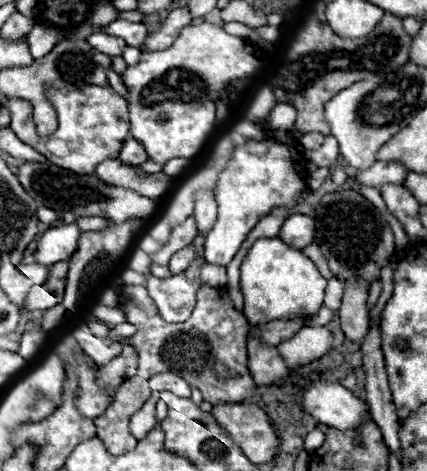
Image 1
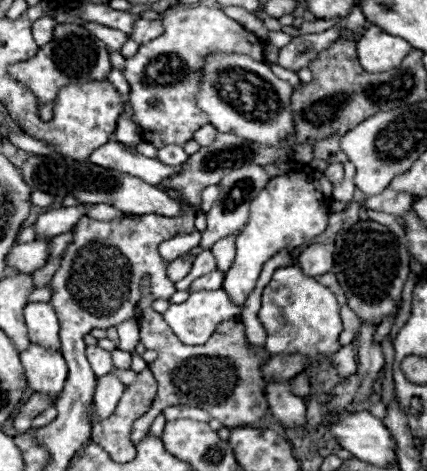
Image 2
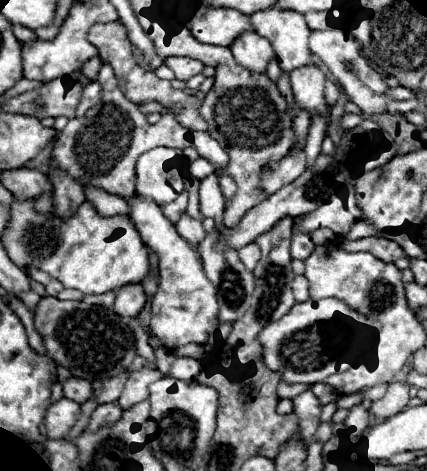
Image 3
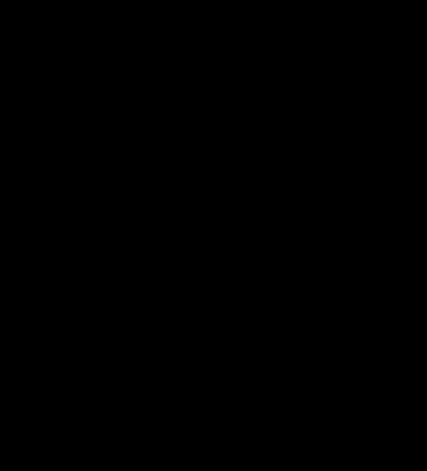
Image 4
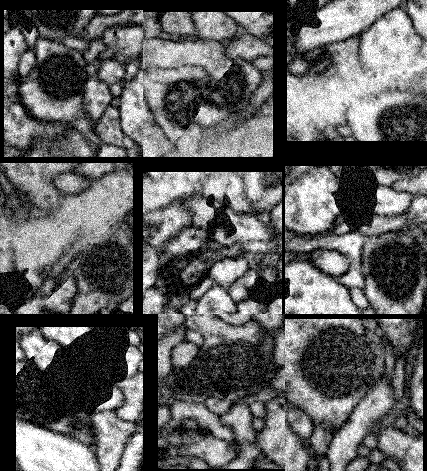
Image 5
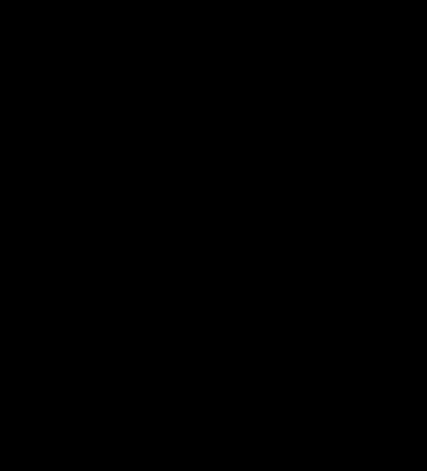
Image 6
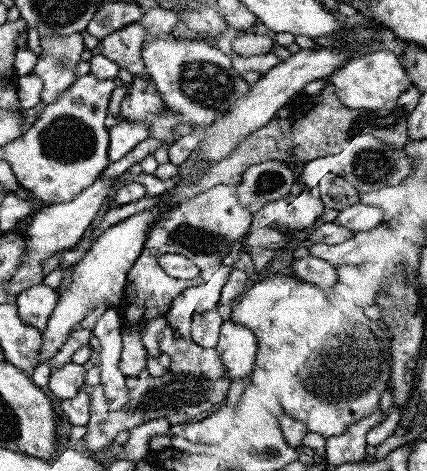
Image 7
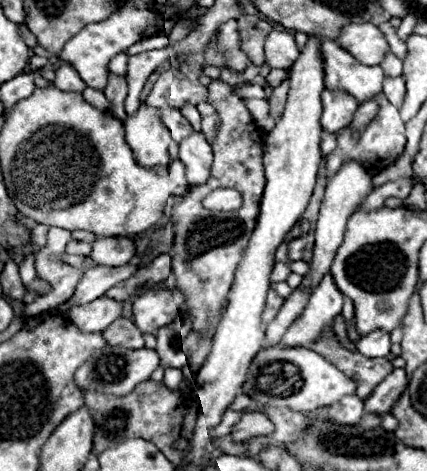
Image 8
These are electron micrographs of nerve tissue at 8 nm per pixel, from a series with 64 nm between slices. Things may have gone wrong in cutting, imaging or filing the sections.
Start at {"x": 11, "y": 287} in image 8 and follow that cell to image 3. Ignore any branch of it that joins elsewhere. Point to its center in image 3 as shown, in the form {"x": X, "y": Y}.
{"x": 79, "y": 390}

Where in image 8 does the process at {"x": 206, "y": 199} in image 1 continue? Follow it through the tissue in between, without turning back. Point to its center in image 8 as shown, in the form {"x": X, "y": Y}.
{"x": 195, "y": 152}

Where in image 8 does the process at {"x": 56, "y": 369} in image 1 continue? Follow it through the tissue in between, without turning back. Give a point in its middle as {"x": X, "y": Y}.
{"x": 340, "y": 72}

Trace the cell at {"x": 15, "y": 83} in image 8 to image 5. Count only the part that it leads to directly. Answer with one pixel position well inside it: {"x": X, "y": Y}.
{"x": 343, "y": 450}

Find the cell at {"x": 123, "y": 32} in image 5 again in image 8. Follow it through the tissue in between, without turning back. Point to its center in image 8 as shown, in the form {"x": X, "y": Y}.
{"x": 366, "y": 372}

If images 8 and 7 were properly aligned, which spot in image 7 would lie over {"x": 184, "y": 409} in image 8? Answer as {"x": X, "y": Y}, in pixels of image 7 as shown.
{"x": 295, "y": 117}

